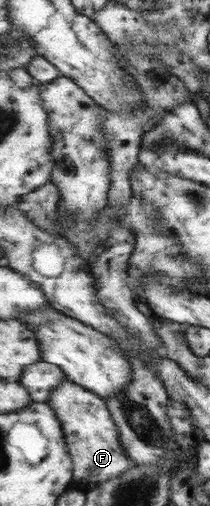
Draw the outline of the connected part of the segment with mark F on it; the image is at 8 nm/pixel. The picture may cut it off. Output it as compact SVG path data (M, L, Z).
M64 381L50 395L48 403L54 408L57 418L62 422L68 451L73 456L75 467L73 480L81 486L90 488L102 485L104 482L129 473L134 466L137 466L135 461L129 458L126 449L122 448L121 429L114 421L107 401L100 395L88 391L72 381Z

